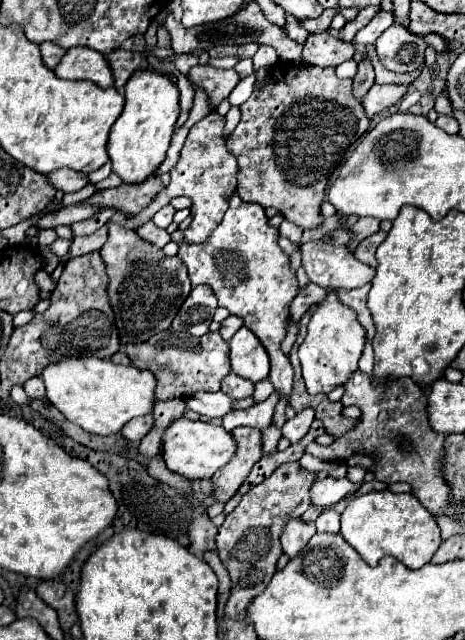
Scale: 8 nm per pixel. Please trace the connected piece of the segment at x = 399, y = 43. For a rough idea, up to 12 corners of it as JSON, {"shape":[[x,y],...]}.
{"shape":[[393,24],[375,44],[391,72],[417,70],[425,40]]}

